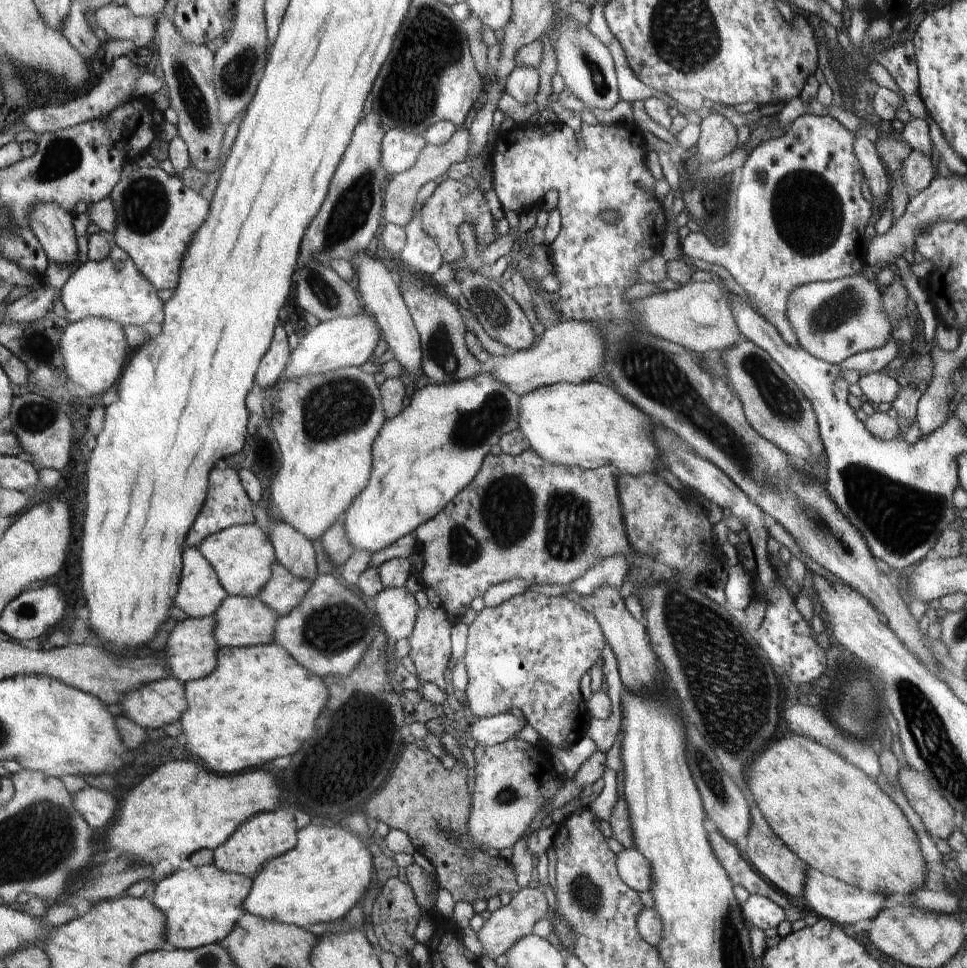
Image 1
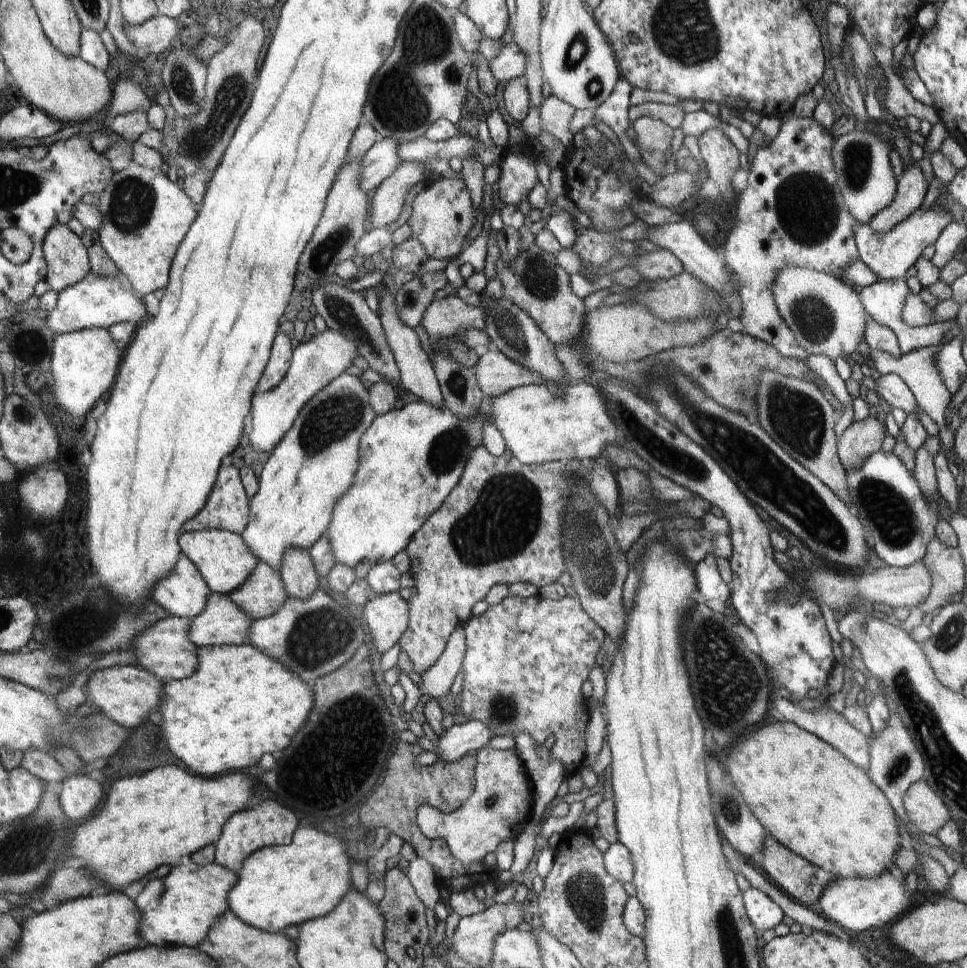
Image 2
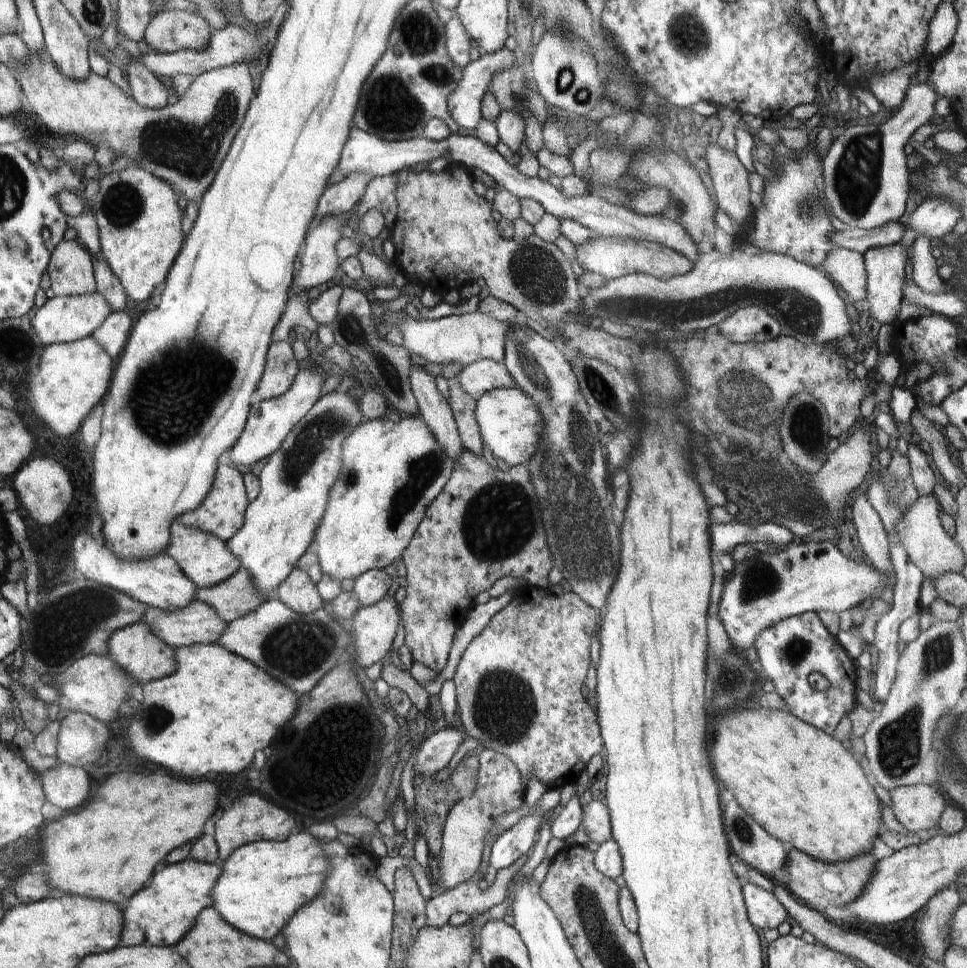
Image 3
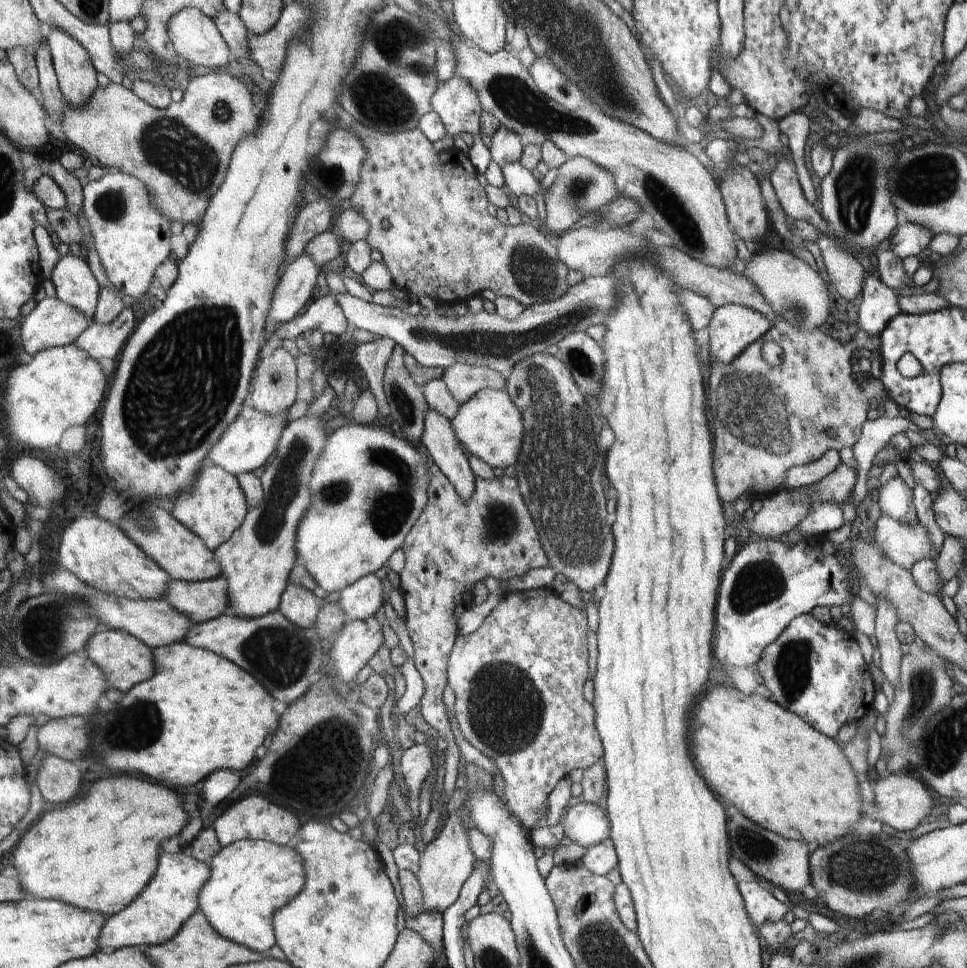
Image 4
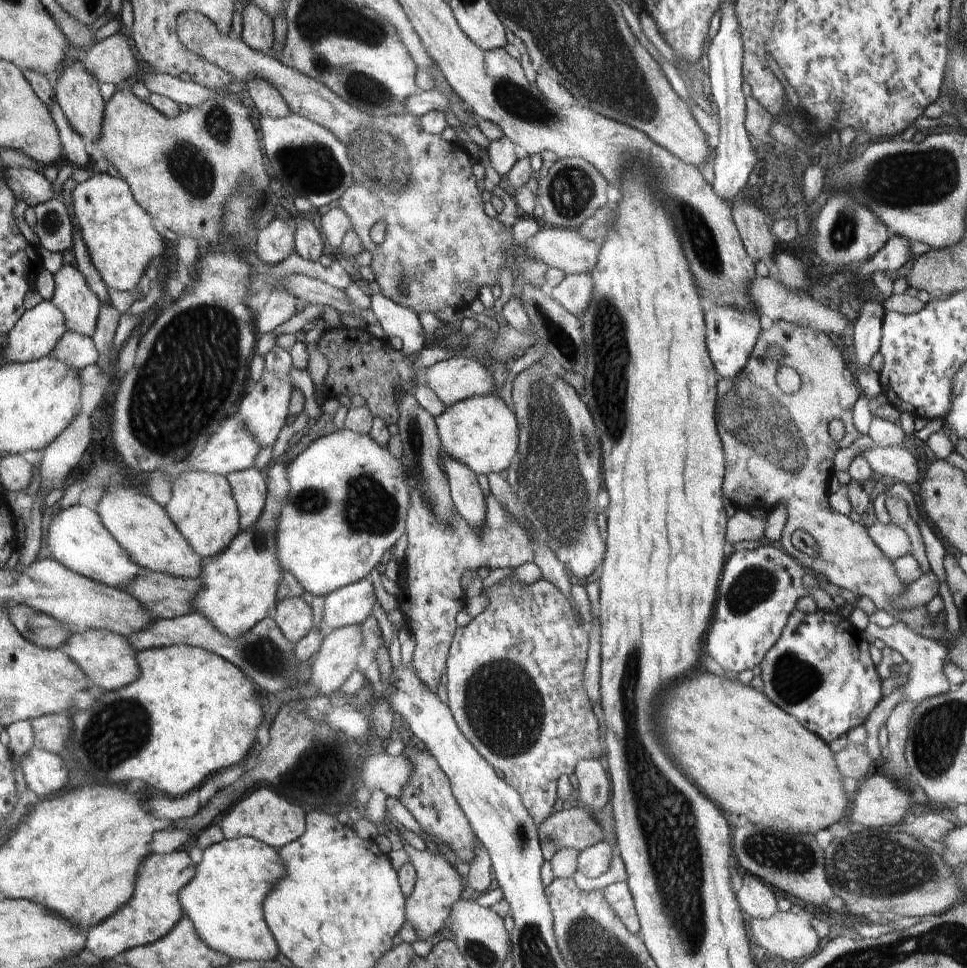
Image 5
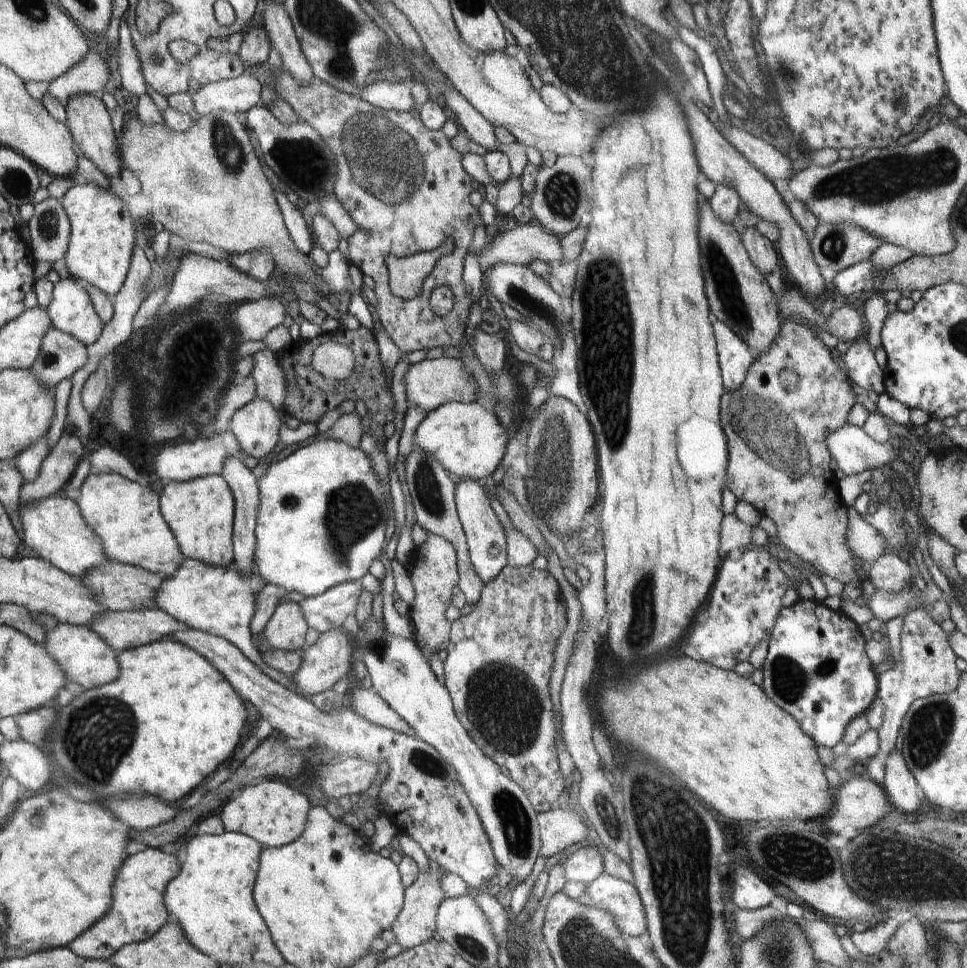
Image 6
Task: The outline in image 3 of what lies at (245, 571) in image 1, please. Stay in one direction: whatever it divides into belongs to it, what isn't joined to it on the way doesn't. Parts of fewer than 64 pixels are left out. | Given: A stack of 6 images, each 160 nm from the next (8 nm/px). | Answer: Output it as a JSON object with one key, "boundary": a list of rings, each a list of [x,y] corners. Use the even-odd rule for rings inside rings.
{"boundary":[[[176,520],[170,524],[169,532],[170,542],[164,554],[178,564],[182,574],[197,588],[213,588],[228,580],[240,569],[240,560],[234,554],[230,554],[226,542],[222,542],[220,538],[196,528],[184,526]]]}

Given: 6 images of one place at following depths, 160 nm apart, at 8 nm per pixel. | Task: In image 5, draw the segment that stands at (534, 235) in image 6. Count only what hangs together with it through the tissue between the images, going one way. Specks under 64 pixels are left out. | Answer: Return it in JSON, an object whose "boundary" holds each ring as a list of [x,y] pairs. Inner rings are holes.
{"boundary":[[[539,230],[522,246],[538,262],[558,268],[567,275],[591,273],[597,263],[600,246],[583,237],[578,230]]]}

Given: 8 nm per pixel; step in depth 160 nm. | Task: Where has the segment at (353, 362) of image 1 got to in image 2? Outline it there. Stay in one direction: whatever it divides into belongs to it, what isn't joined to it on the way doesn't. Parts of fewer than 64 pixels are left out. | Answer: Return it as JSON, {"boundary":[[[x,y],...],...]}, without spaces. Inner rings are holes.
{"boundary":[[[331,325],[326,332],[318,333],[315,338],[307,342],[301,342],[293,350],[290,368],[286,377],[276,388],[259,393],[251,401],[252,430],[243,440],[244,446],[252,452],[270,452],[276,448],[284,434],[294,426],[300,410],[332,380],[343,374],[352,360],[358,356],[358,348],[352,340],[348,340],[344,334],[334,332]]]}

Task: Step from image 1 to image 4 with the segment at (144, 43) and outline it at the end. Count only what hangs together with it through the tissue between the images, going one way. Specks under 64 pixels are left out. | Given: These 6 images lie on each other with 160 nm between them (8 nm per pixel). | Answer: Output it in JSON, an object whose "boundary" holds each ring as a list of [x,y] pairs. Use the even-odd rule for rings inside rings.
{"boundary":[[[187,7],[180,10],[168,20],[166,30],[168,30],[170,42],[174,44],[176,54],[182,56],[182,58],[188,60],[196,67],[205,66],[216,70],[226,70],[231,62],[235,60],[228,44],[222,38],[222,34],[218,32],[218,28],[216,28],[212,17],[208,14],[203,14],[199,9]]]}

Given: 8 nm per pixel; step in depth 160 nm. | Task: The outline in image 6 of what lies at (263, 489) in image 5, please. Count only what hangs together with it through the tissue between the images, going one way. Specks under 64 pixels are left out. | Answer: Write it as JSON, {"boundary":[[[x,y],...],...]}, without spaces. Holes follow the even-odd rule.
{"boundary":[[[228,457],[224,461],[222,478],[228,483],[235,498],[235,517],[233,522],[233,560],[243,575],[250,572],[251,562],[255,558],[255,526],[257,525],[257,514],[260,506],[260,491],[257,478],[243,463],[243,458]]]}

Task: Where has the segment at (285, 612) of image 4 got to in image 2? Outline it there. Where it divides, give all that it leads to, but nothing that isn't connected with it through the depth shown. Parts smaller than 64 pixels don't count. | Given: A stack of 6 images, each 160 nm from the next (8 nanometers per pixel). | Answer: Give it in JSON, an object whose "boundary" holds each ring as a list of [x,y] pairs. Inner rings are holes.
{"boundary":[[[288,548],[284,552],[279,574],[290,598],[306,600],[319,588],[319,576],[314,570],[314,564],[302,548]]]}

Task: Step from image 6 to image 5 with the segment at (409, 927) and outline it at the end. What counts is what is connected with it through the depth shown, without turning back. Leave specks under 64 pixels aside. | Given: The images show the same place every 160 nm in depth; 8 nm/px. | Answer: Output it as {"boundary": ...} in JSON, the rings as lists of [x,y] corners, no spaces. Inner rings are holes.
{"boundary":[[[405,841],[403,849],[417,872],[415,887],[405,902],[405,917],[414,925],[422,947],[428,938],[443,930],[453,905],[461,900],[462,877],[440,853],[430,853],[428,849],[417,851]]]}

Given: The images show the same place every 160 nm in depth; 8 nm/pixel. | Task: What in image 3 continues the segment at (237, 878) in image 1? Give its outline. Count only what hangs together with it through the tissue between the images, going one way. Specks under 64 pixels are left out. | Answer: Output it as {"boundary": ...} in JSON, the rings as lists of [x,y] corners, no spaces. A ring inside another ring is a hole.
{"boundary":[[[185,859],[176,864],[163,864],[124,908],[121,947],[149,944],[174,947],[189,934],[202,910],[212,907],[210,892],[222,874],[220,863],[202,863]]]}

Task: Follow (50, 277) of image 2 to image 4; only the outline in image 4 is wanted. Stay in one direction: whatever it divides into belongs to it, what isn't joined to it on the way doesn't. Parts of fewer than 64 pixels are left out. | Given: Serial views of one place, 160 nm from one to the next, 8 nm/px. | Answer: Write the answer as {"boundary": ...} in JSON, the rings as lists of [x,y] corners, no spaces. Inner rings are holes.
{"boundary":[[[70,252],[60,258],[51,276],[56,298],[70,304],[84,318],[94,320],[100,286],[88,262]]]}

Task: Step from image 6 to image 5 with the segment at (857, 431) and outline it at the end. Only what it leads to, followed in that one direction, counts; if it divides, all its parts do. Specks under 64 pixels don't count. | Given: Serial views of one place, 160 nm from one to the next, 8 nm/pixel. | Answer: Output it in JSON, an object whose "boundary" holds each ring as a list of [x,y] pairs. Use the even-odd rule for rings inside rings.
{"boundary":[[[904,446],[869,449],[861,454],[879,478],[891,482],[898,480],[913,485],[920,479],[920,469],[914,456]]]}

